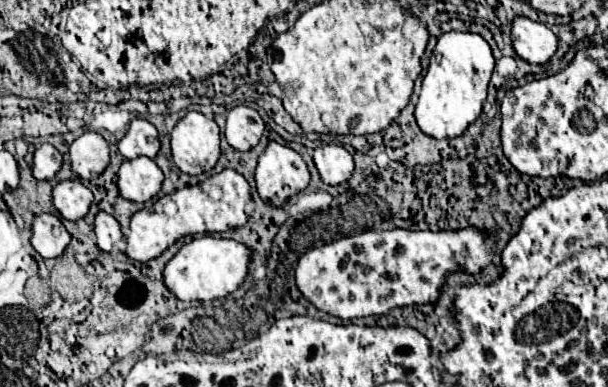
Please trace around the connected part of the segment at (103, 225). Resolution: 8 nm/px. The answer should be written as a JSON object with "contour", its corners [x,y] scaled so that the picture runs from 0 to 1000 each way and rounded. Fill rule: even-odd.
{"contour":[[[163,545],[156,556],[156,592],[153,597],[156,597],[156,612],[160,612],[160,638],[166,649],[183,649],[183,638],[202,612],[189,561],[183,561],[173,545]]]}

